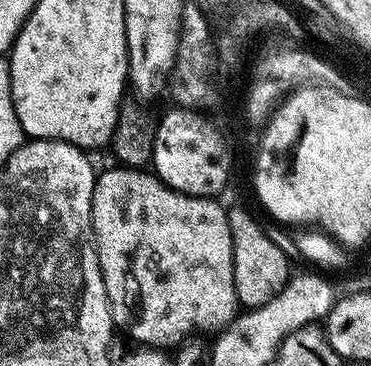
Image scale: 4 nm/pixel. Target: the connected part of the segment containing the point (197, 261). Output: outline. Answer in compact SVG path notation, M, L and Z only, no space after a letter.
M117 168L97 174L90 216L94 224L94 245L98 248L98 266L102 269L115 326L146 347L178 347L189 338L186 336L190 332L225 330L240 309L234 290L232 231L228 227L227 210L221 209L217 200L170 189L145 168Z

